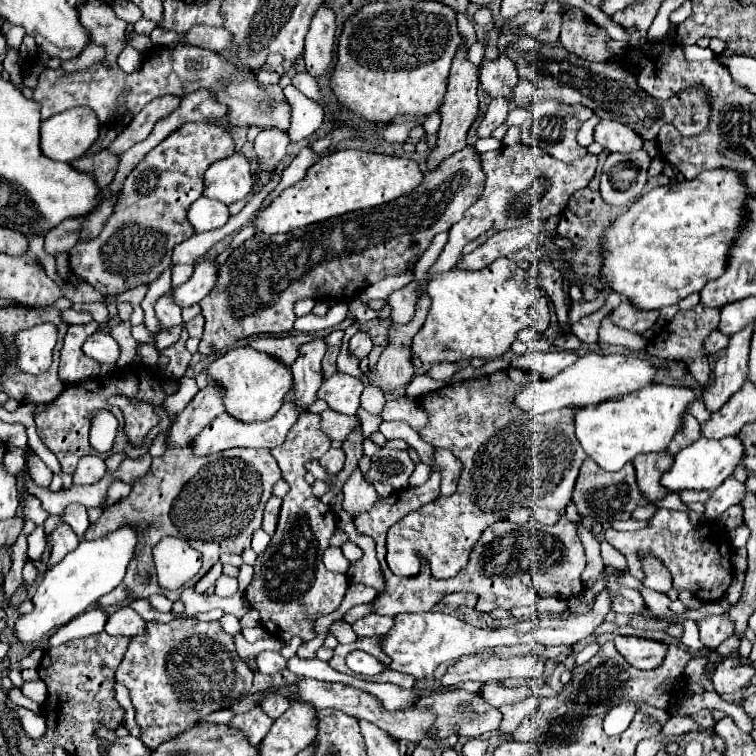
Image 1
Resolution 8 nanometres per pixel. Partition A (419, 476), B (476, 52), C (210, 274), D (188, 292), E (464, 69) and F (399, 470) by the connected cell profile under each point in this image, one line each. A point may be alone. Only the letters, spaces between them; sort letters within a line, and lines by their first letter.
A
B
C D
E
F

